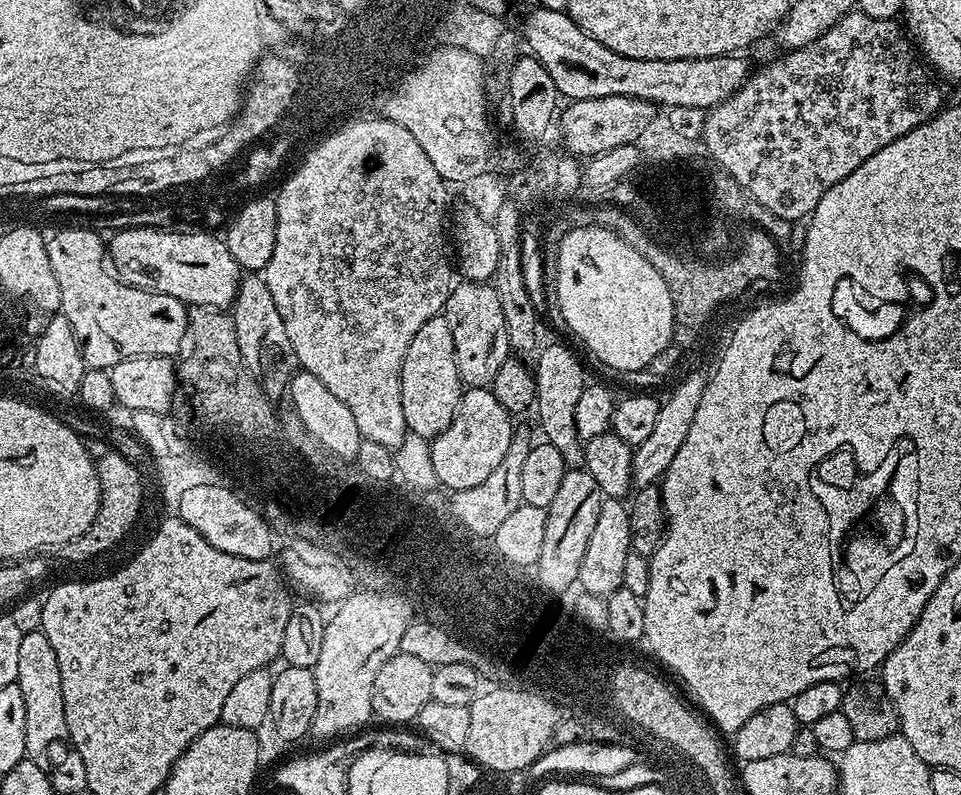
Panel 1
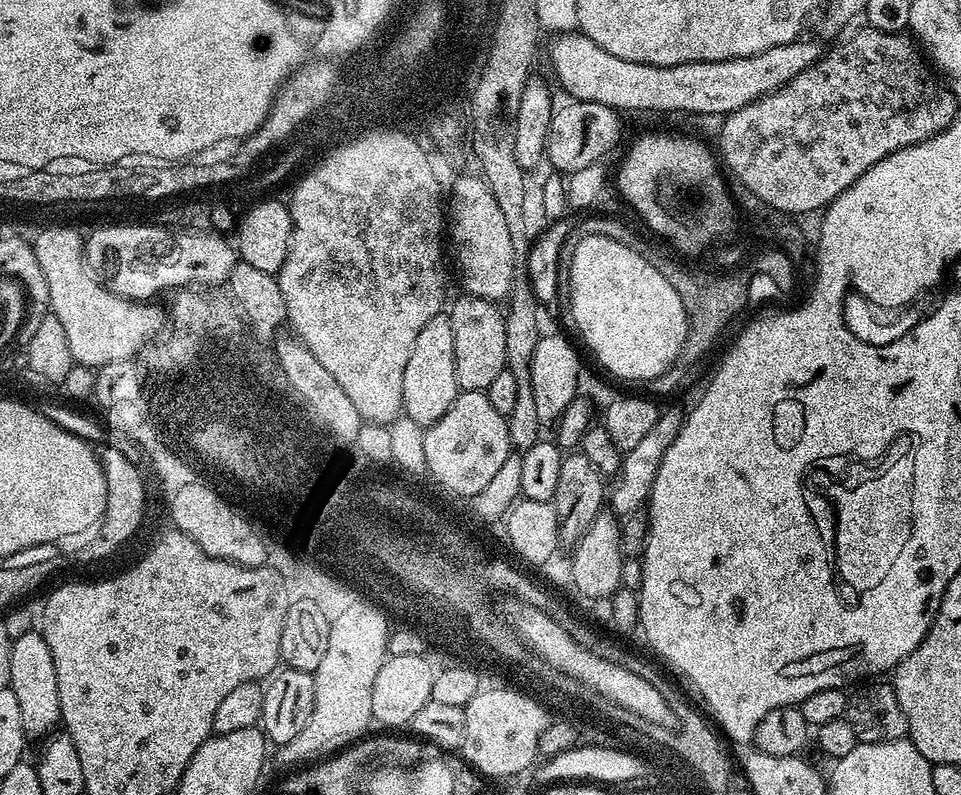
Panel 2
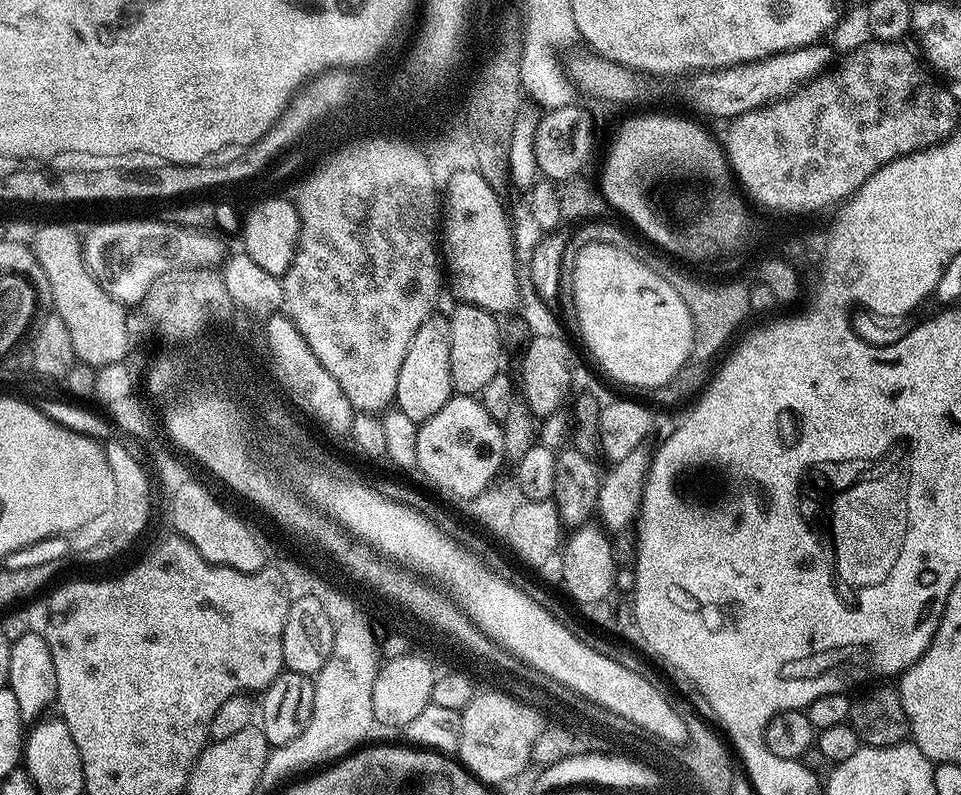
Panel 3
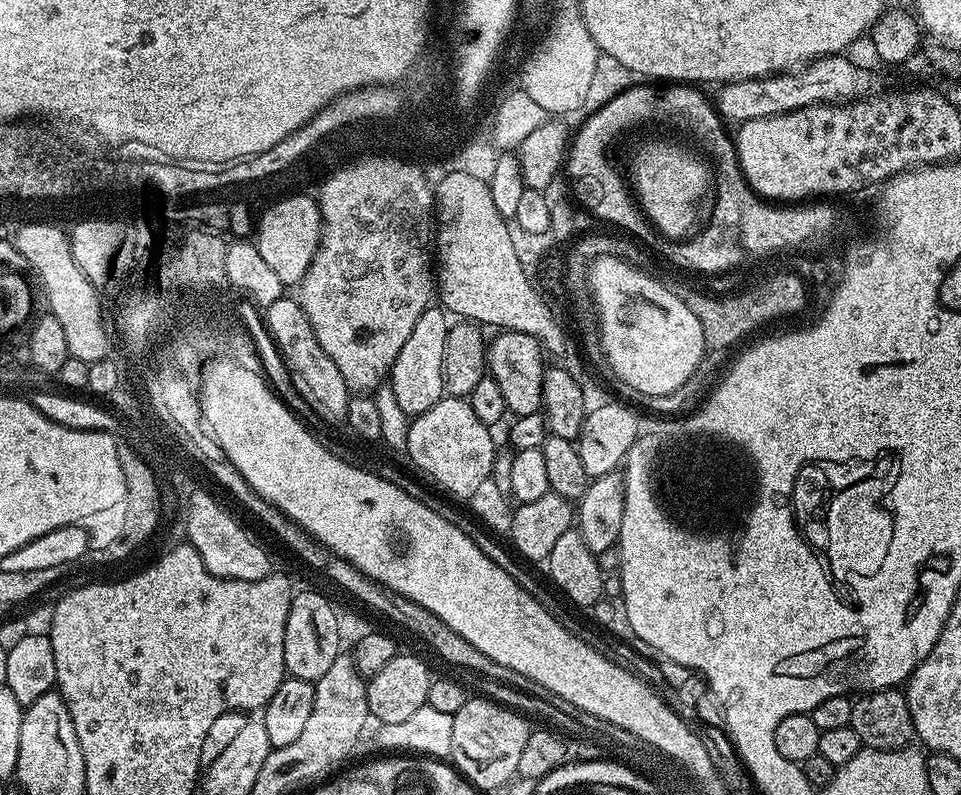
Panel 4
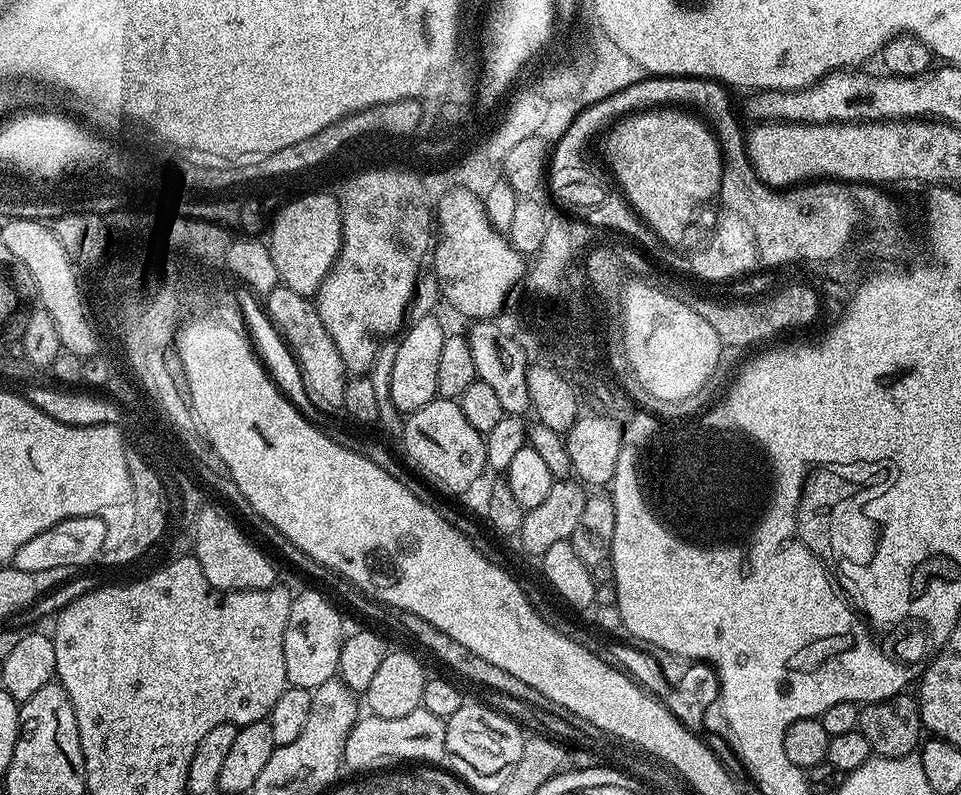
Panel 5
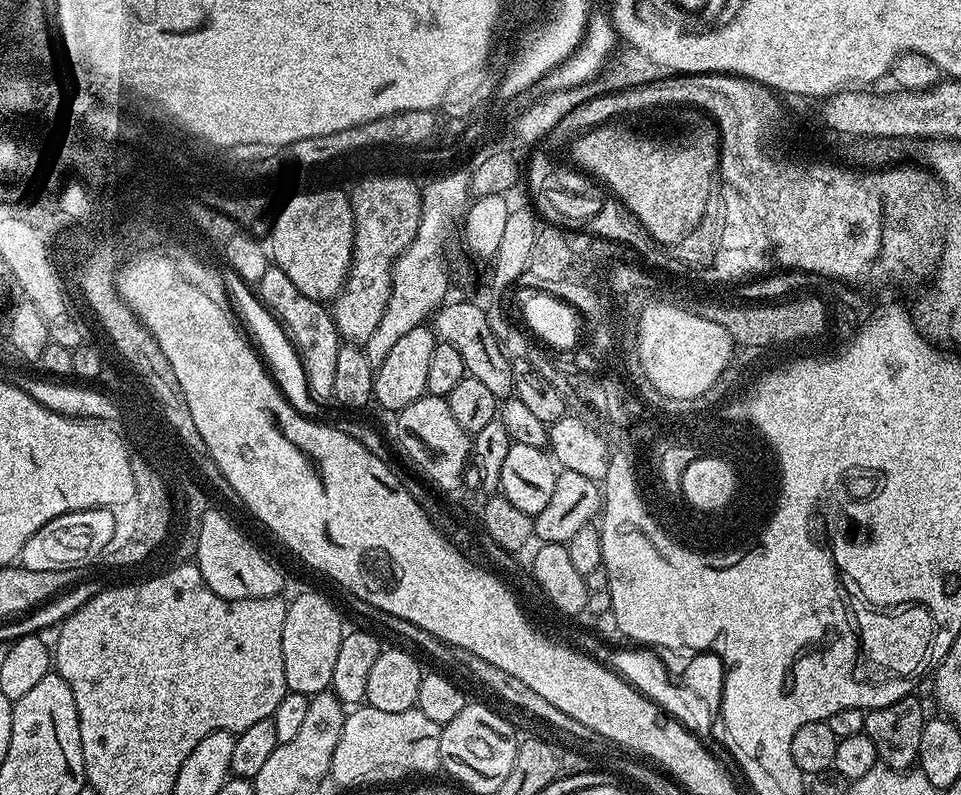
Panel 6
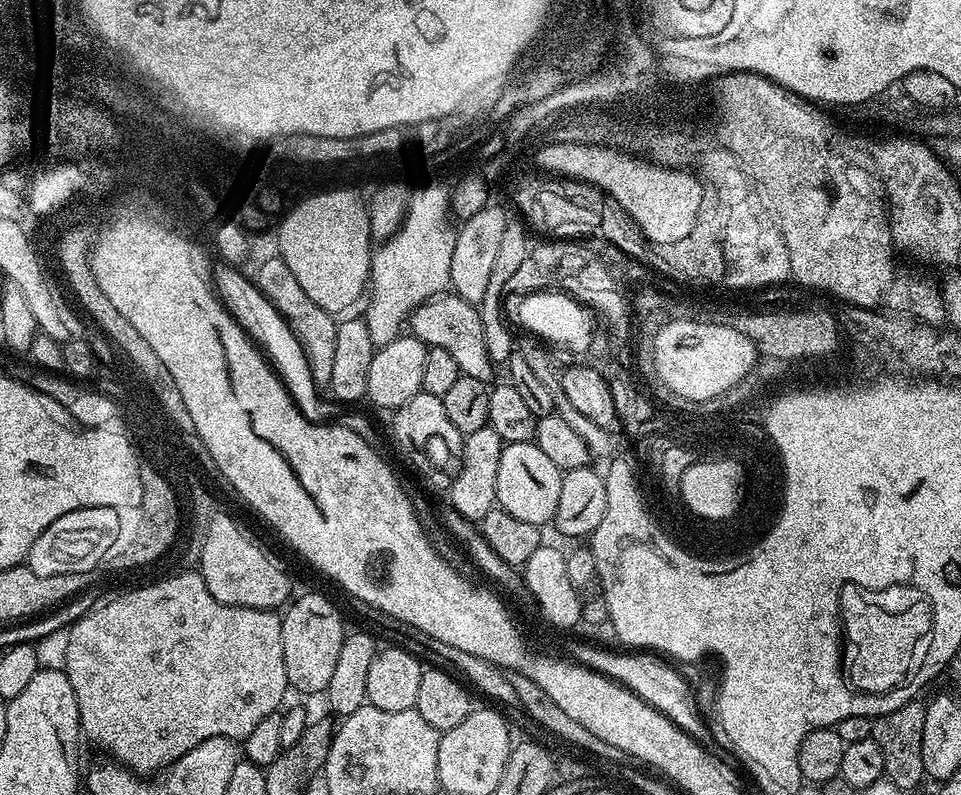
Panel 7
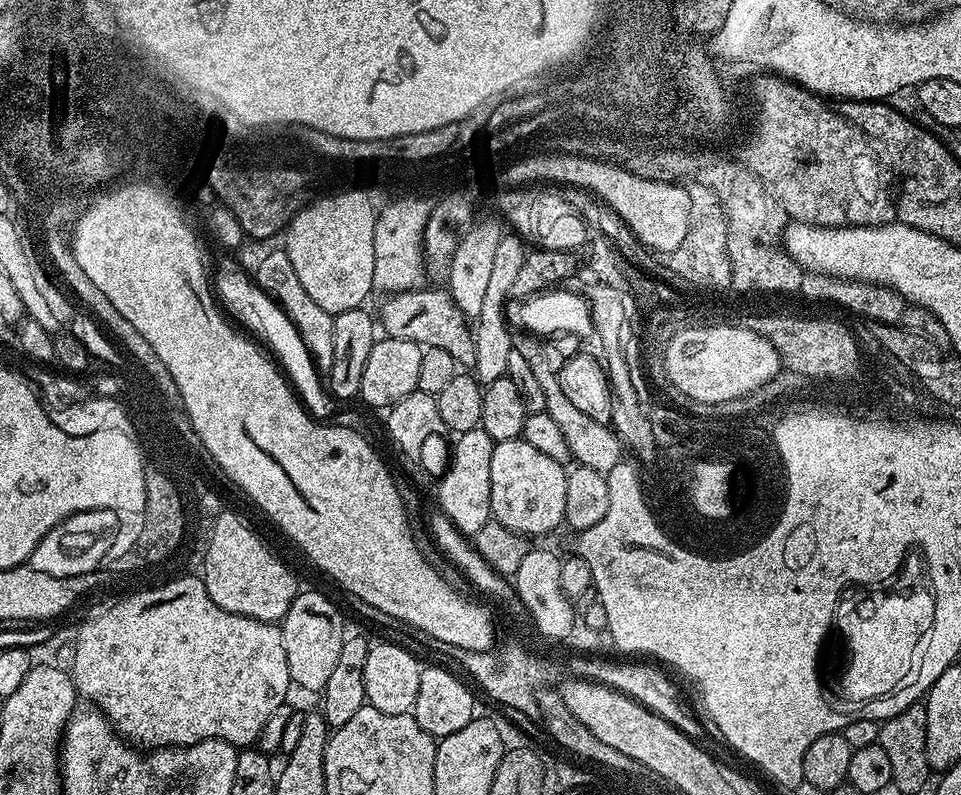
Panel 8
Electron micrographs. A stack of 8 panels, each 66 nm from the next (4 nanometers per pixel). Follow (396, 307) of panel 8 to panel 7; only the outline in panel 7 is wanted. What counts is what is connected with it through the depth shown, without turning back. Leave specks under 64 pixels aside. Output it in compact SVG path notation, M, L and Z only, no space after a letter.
M443 294L422 302L408 317L407 327L411 335L416 336L429 348L447 350L458 362L461 373L470 378L491 381L494 363L487 353L483 324L480 321L480 309L455 294Z

